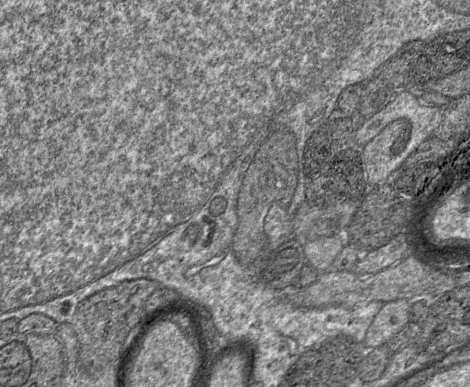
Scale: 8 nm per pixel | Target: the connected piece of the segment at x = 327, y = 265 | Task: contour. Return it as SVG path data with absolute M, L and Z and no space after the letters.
M339 236L322 237L303 243L306 261L318 273L329 271L342 249L343 241Z

